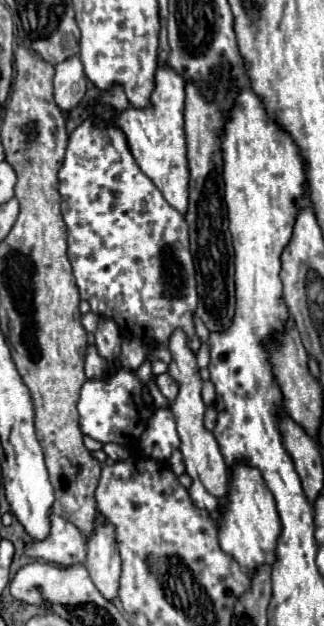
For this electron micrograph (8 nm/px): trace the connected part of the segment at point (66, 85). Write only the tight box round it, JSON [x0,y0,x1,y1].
[55,57,87,111]

